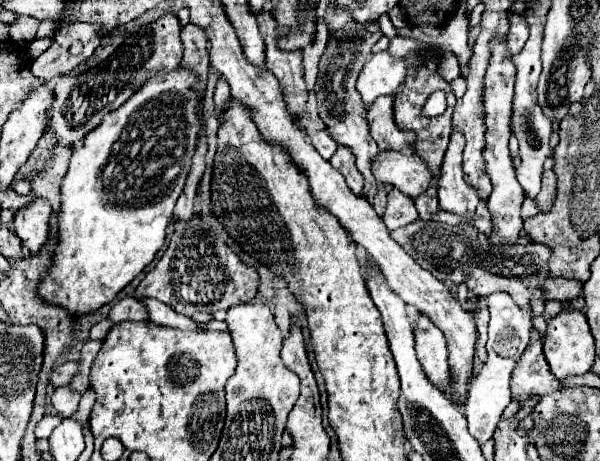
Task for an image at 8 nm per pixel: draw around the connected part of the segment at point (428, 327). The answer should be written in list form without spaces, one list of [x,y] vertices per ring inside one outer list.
[[[420,314],[414,320],[414,340],[426,376],[448,396],[448,348],[442,330],[426,314]]]

